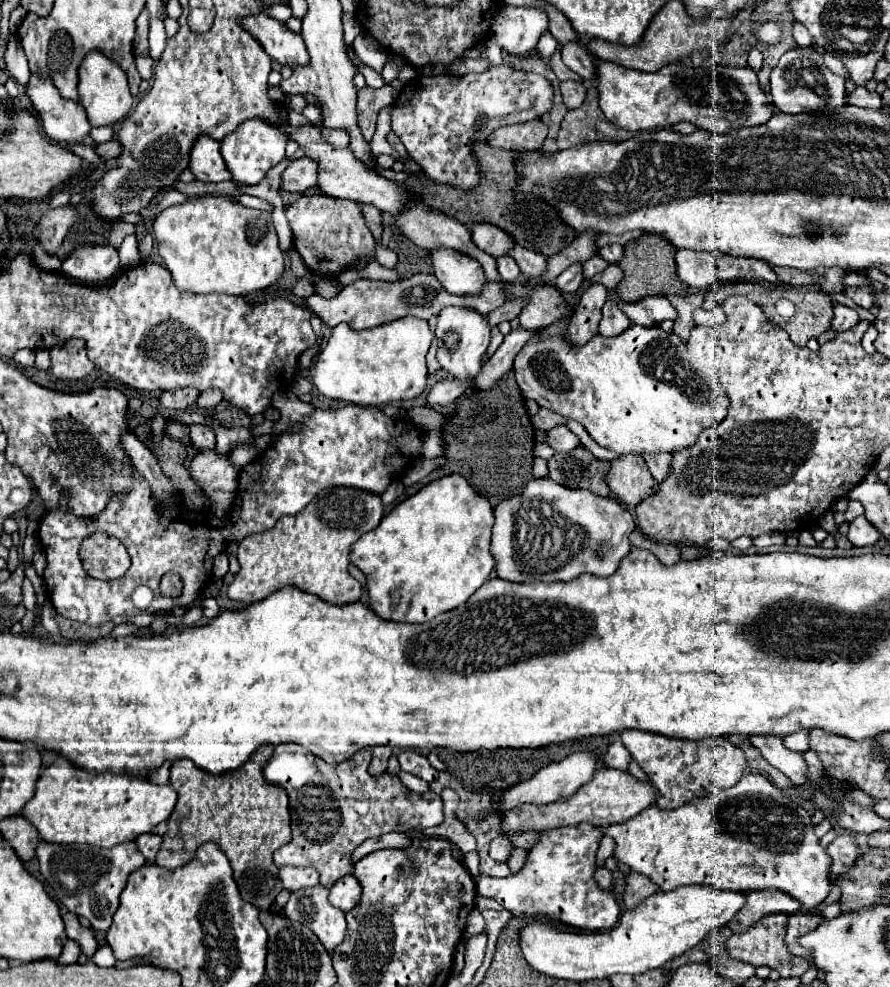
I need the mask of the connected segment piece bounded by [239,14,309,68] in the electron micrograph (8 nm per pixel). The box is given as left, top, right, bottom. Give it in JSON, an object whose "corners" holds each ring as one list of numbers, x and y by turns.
{"corners":[[253,14,239,20,239,26,247,30,271,56,271,60,279,62,281,66,303,66,309,60,305,42,299,34,285,28,283,22,273,20,265,14]]}

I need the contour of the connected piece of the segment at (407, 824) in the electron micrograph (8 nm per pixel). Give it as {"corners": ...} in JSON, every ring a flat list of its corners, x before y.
{"corners":[[279,744,275,746,275,754,269,758,267,766,263,768,263,776,267,782,281,786,289,796,289,814,291,814,291,830,293,840,279,848,275,852,275,864,277,866,313,866,321,874,321,884,325,888,331,888,337,880,341,880,347,874,353,874,353,862,351,854,353,850,365,842,367,838,383,836,389,832,411,832,411,830,423,830,429,826,437,826,443,820,443,800,435,792,415,794,409,788,405,788,399,780,399,776,385,772,383,776,375,778,367,772,371,762,371,752,363,750,357,752,351,760,341,764,325,764,317,756,309,752,293,752,291,744]]}

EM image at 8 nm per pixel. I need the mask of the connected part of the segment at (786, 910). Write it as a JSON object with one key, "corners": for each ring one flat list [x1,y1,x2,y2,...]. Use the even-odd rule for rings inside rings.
{"corners":[[779,890,747,892,747,904,731,920,731,930,745,932,767,914,789,914,791,916,791,914,797,914,799,910,801,910,801,904,793,896,787,896]]}

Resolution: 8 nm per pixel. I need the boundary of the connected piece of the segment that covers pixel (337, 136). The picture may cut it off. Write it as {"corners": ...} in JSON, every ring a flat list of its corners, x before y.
{"corners":[[321,128,323,138,331,140,331,144,335,144,337,148,345,148,347,146,347,134,339,132,339,130,329,130,329,128]]}

